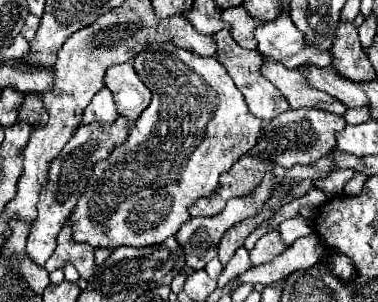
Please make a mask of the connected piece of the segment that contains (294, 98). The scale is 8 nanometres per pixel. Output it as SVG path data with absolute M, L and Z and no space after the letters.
M263 61L259 73L283 93L283 97L289 101L291 109L315 107L315 109L323 109L323 111L329 111L335 115L343 115L347 109L345 105L341 105L339 99L327 95L325 91L311 87L311 83L297 69L289 71L275 61Z

